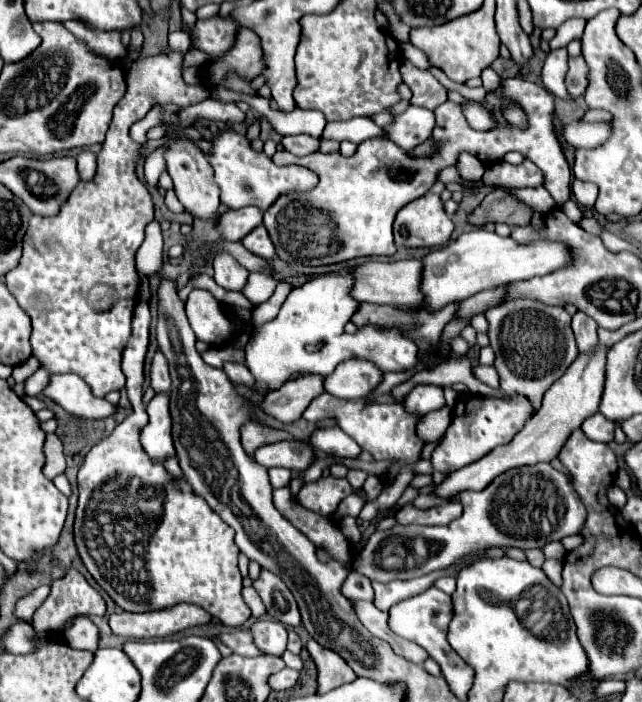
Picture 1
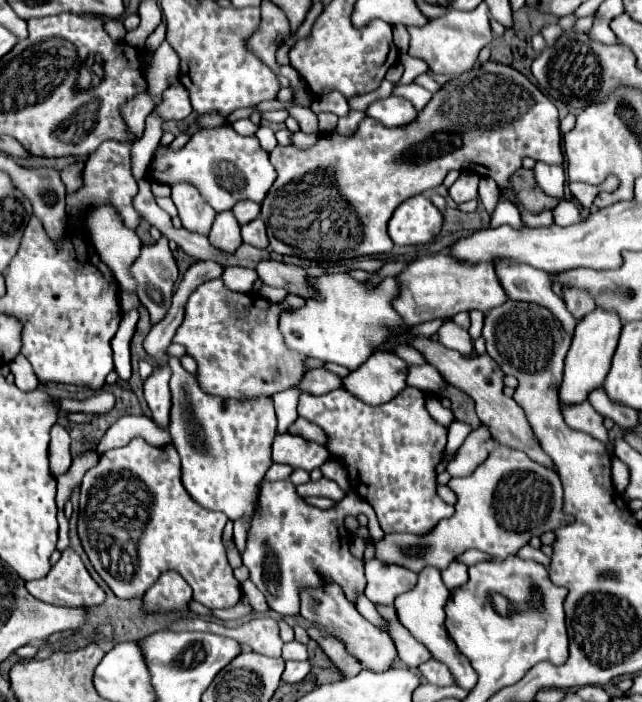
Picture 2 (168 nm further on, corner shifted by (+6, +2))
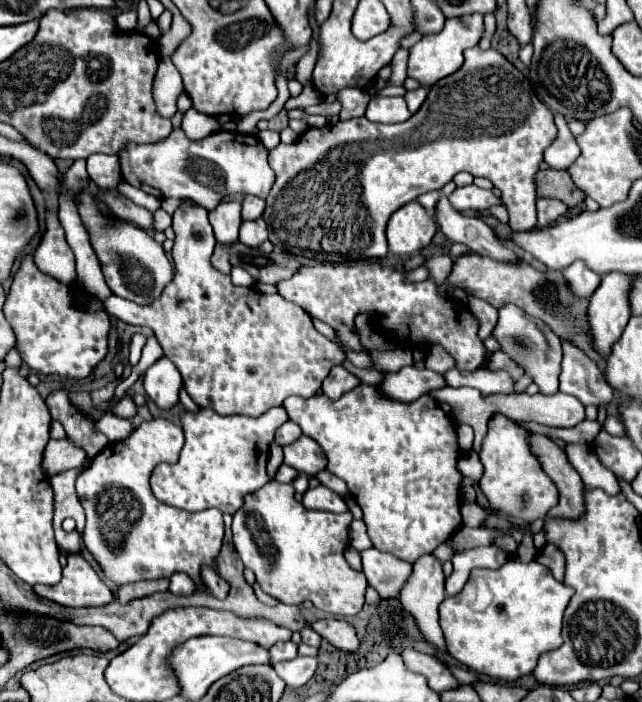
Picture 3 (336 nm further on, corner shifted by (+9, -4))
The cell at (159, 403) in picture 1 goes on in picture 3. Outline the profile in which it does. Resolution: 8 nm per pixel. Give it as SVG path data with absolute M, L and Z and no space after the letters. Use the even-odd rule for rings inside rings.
M168 358L154 362L144 374L144 390L160 410L170 410L178 404L182 378Z

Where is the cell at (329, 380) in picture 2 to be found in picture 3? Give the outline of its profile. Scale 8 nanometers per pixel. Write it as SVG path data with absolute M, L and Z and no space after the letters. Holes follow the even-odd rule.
M334 366L326 380L322 382L322 394L326 394L330 400L338 400L342 394L354 390L358 384L360 380L356 376L352 376L342 366Z

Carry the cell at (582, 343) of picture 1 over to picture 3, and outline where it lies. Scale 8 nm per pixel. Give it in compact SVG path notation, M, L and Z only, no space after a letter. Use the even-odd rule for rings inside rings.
M584 262L570 264L562 274L576 298L590 298L594 290L600 286L600 276L586 268Z

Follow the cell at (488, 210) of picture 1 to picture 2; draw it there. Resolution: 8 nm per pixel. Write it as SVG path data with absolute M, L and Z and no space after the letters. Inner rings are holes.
M519 168L513 178L511 178L511 186L517 194L517 198L521 200L521 204L531 210L531 212L541 212L541 210L551 210L553 206L557 206L561 200L547 196L535 182L535 174L533 170L527 168Z

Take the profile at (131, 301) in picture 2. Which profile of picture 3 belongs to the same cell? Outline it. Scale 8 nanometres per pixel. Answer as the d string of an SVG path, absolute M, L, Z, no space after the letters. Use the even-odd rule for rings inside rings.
M184 202L178 206L172 218L172 228L176 232L172 248L176 274L174 280L164 288L158 302L140 305L112 294L108 300L104 300L104 310L116 320L146 326L152 330L166 358L170 358L182 374L186 392L196 404L200 404L200 408L212 408L218 414L244 414L258 418L270 408L282 406L288 396L314 396L320 390L322 380L326 378L330 368L338 366L346 358L342 348L322 336L300 306L284 300L278 294L268 296L256 292L254 288L234 286L230 282L230 276L218 274L210 266L210 256L214 252L216 240L206 210Z

